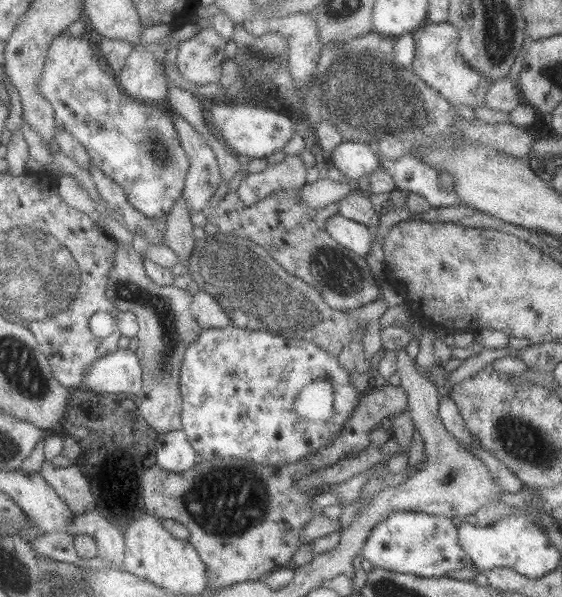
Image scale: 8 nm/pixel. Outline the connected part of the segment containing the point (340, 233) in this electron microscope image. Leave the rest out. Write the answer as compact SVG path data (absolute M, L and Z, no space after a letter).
M336 214L327 219L325 230L336 243L356 255L365 256L370 251L370 229L356 220Z

